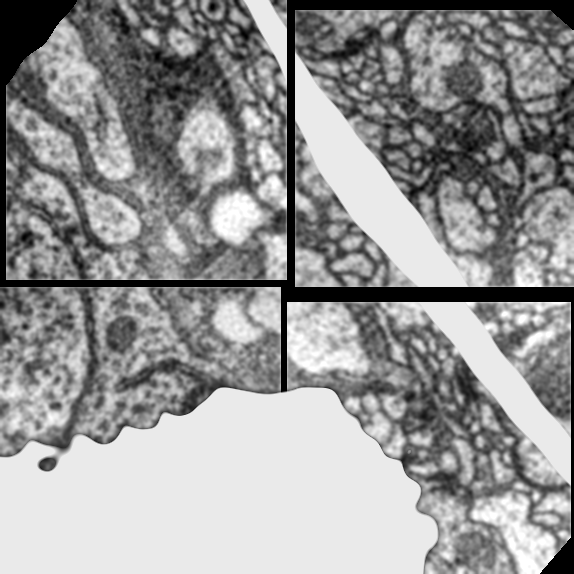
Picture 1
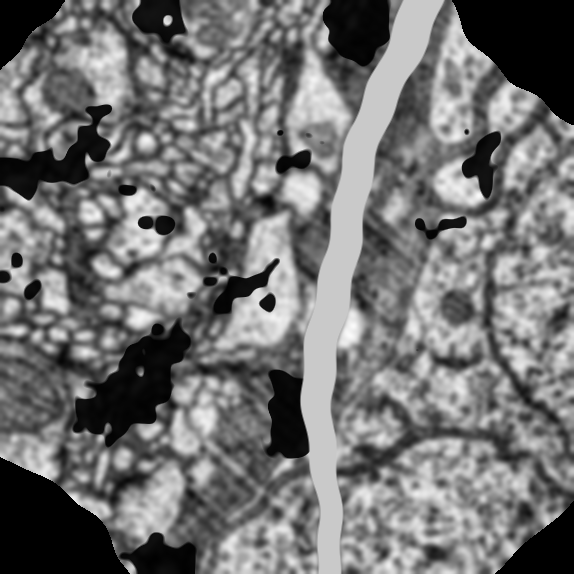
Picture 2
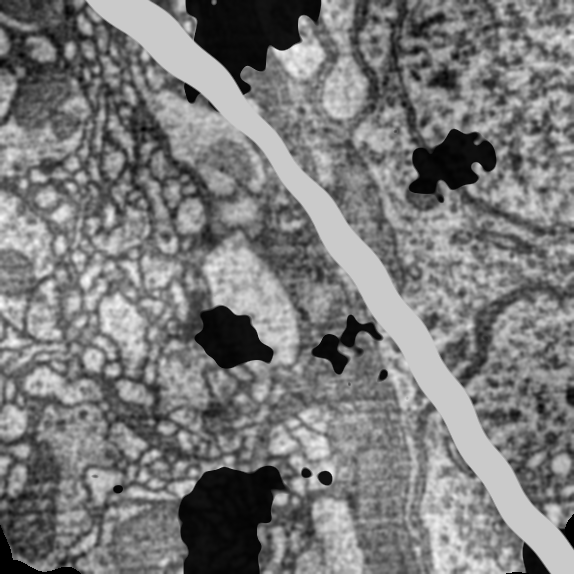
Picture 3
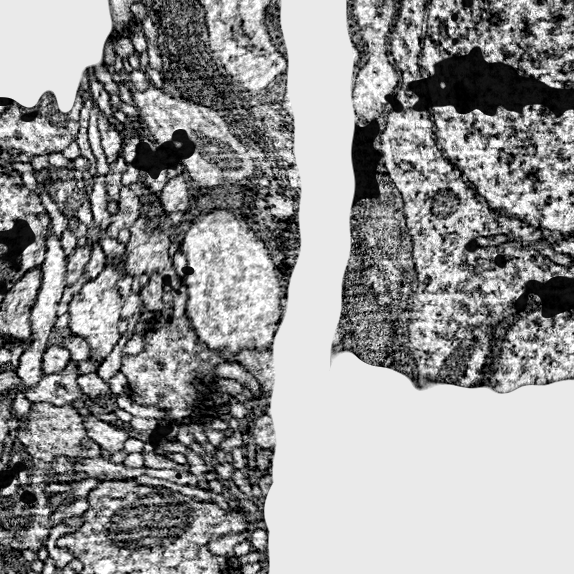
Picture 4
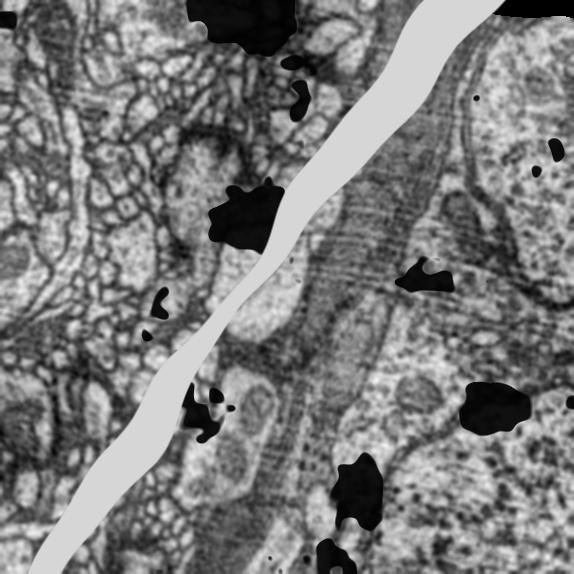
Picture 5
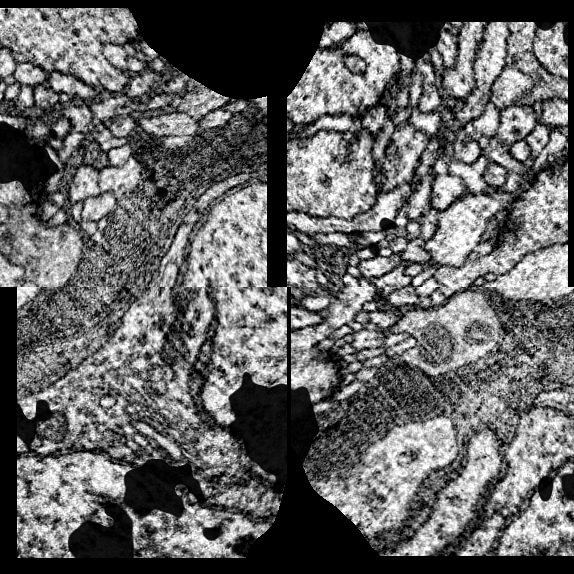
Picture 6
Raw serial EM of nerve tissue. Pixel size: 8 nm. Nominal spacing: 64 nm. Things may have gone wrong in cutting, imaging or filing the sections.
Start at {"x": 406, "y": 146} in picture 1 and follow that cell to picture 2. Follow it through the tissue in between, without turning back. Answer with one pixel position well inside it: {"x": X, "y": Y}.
{"x": 157, "y": 167}

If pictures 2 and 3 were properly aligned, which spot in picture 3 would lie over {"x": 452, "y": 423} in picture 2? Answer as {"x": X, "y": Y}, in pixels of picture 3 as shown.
{"x": 501, "y": 289}

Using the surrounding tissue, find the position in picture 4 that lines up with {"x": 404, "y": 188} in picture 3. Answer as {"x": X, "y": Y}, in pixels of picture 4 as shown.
{"x": 426, "y": 201}

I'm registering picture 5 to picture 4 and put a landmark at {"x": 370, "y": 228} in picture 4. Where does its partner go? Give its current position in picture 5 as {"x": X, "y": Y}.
{"x": 333, "y": 351}

